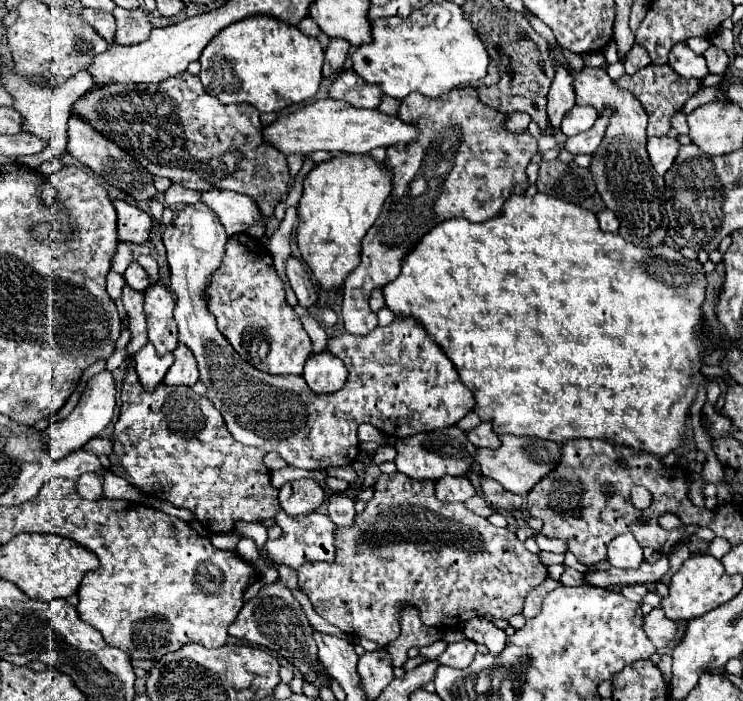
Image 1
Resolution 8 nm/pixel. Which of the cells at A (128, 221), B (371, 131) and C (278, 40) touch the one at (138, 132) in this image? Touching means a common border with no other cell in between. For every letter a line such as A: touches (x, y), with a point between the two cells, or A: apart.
A: apart
B: touches (270, 144)
C: touches (221, 101)

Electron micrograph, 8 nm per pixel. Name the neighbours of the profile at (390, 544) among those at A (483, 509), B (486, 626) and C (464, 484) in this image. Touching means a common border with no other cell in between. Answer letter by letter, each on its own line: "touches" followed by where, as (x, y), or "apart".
A: touches (475, 513)
B: touches (470, 619)
C: touches (444, 501)

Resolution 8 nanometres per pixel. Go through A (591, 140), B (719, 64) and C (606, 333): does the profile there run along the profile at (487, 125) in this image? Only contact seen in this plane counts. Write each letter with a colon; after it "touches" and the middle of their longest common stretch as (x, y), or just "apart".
A: apart
B: apart
C: touches (443, 221)

